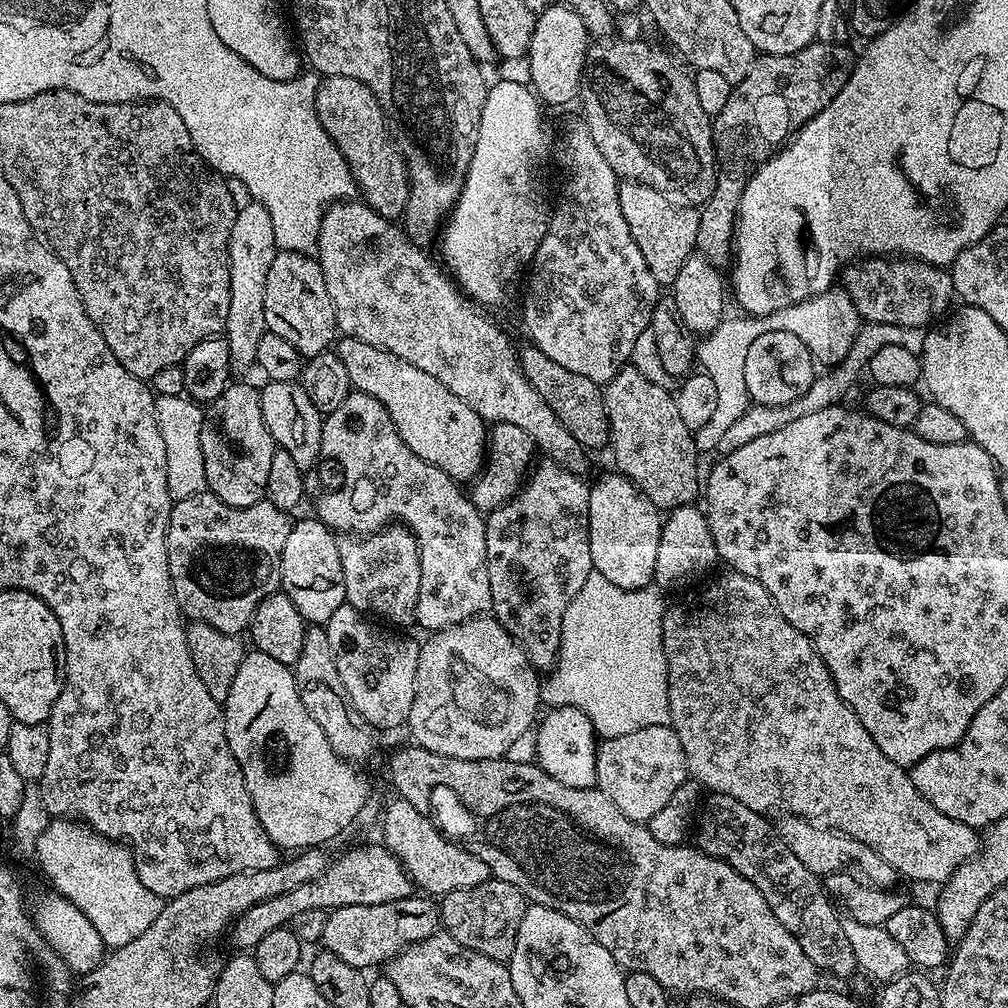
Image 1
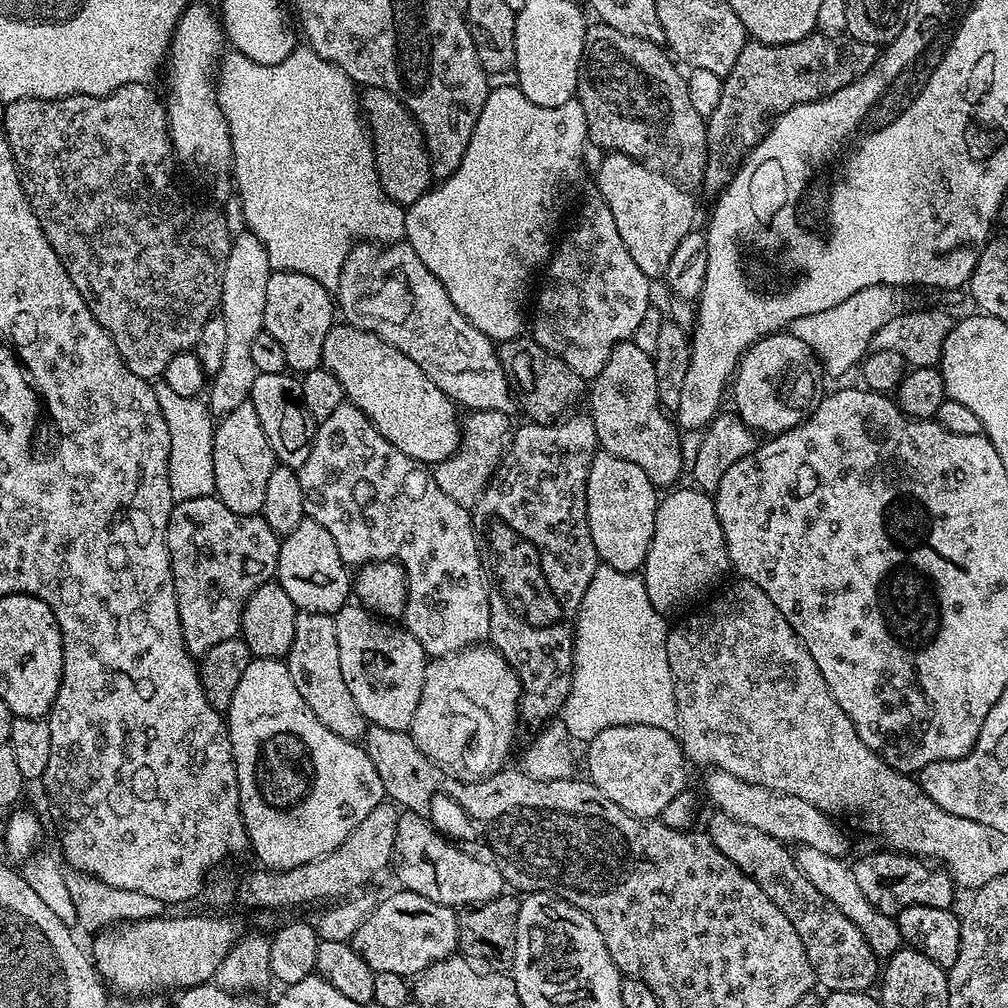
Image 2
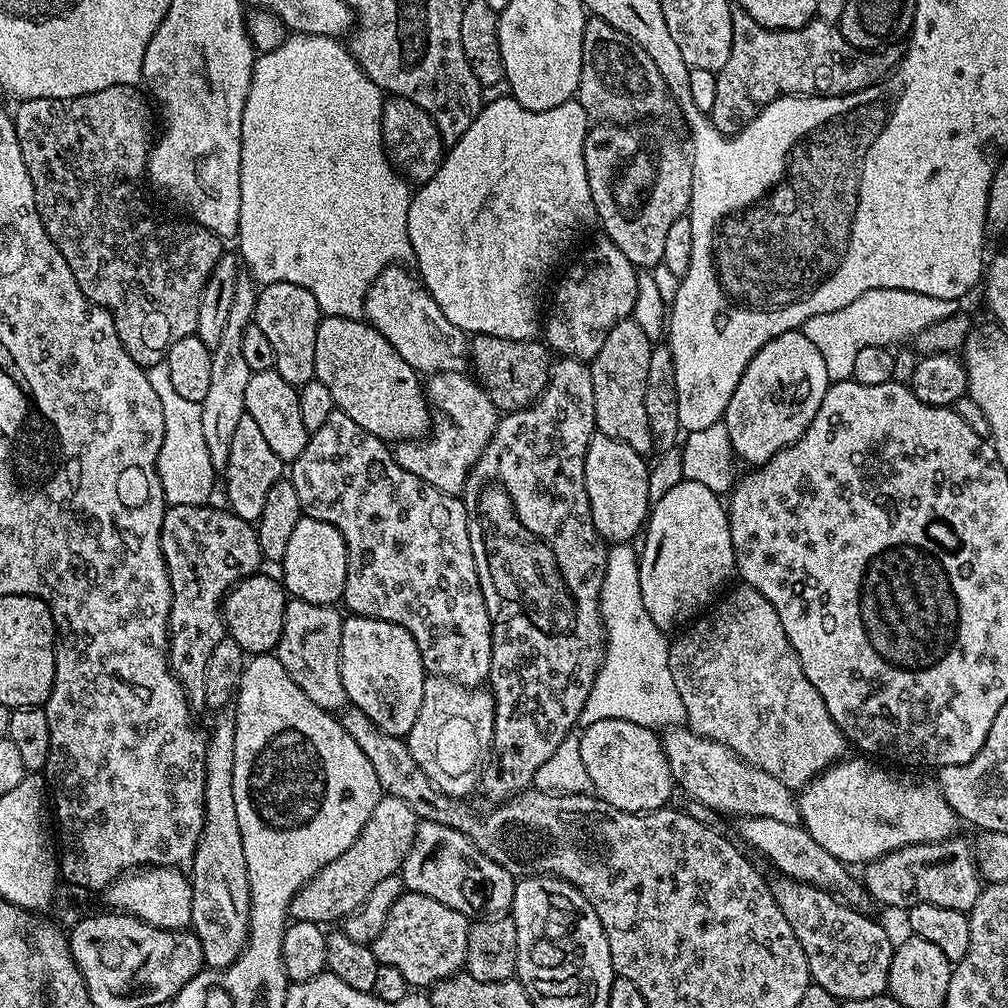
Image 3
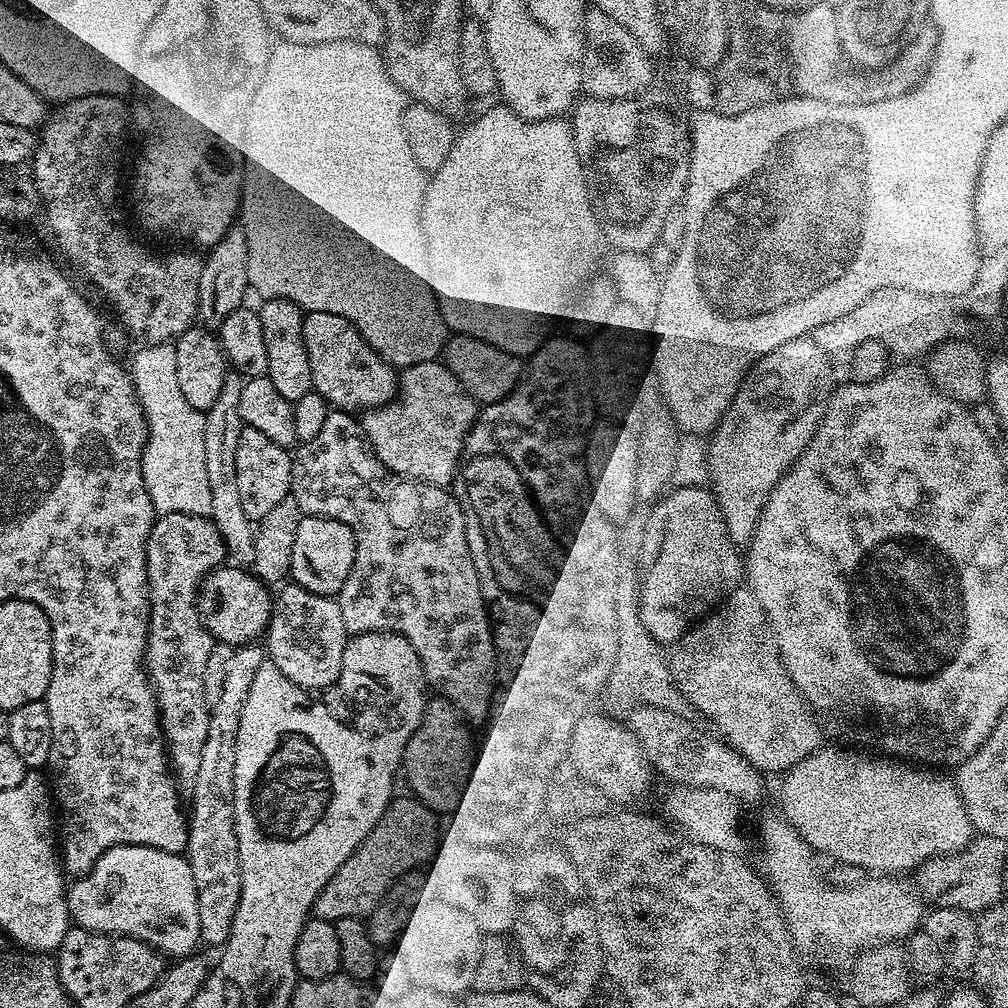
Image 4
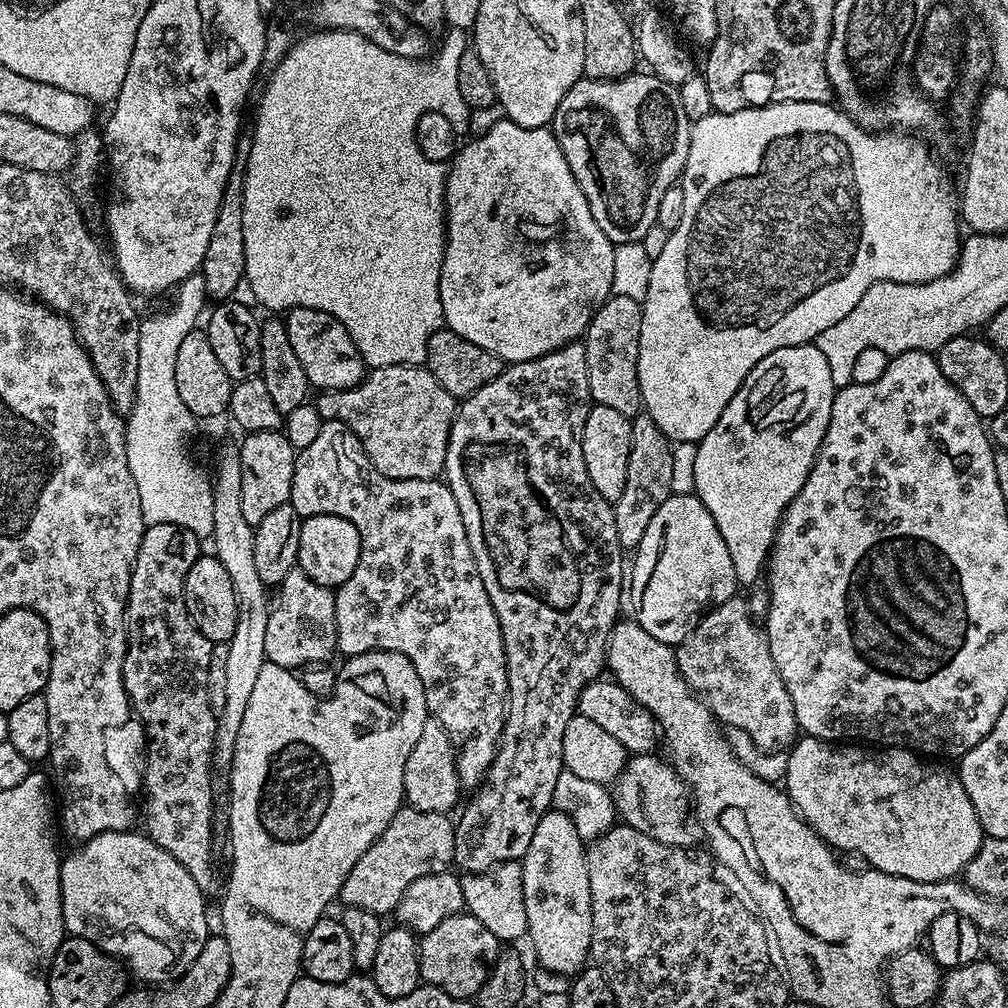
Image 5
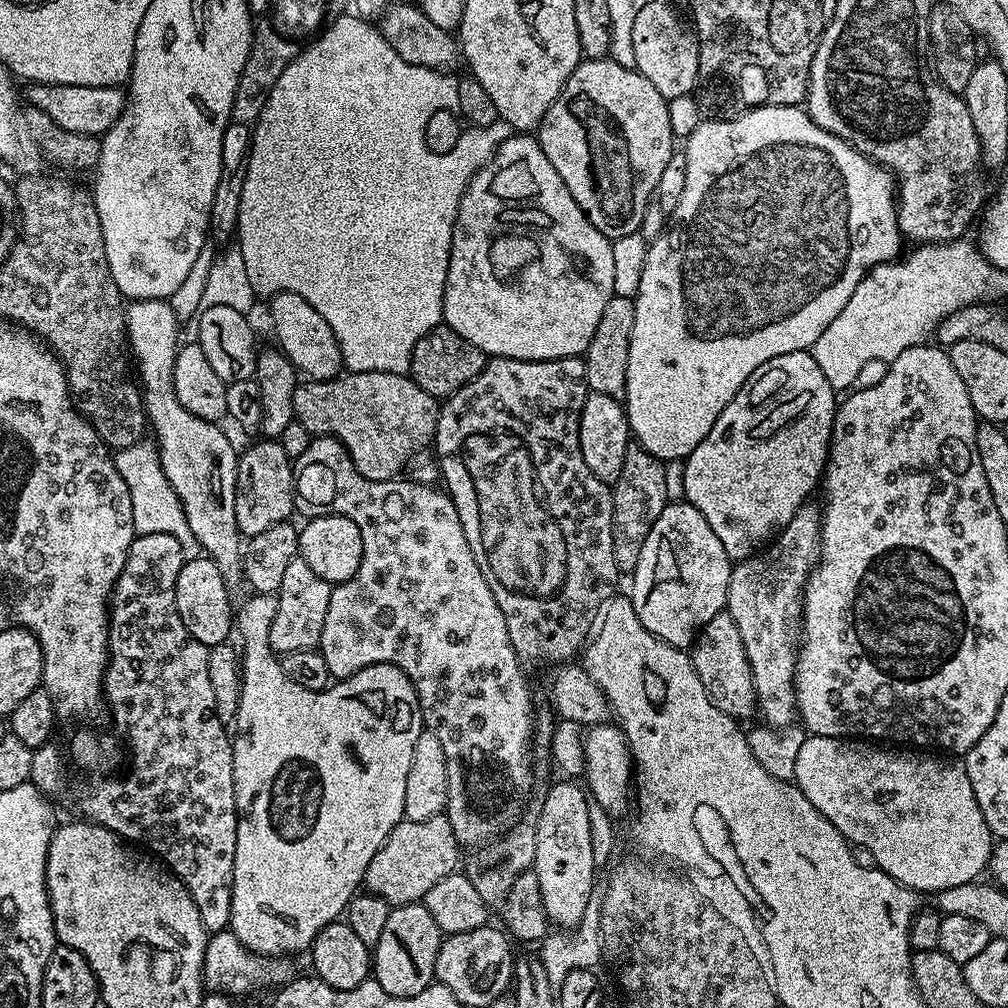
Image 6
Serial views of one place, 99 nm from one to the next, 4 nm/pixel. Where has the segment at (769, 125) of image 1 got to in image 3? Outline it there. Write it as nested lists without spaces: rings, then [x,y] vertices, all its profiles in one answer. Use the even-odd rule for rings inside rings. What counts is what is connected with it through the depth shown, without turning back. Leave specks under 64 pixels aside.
[[[733,7],[730,58],[726,58],[726,66],[716,73],[718,91],[710,113],[712,125],[725,136],[735,136],[760,113],[761,108],[785,94],[842,96],[845,92],[869,88],[871,84],[879,84],[904,59],[904,54],[905,49],[899,43],[889,44],[879,50],[855,48],[846,42],[837,25],[827,24],[825,20],[813,18],[801,28],[767,28],[754,22],[754,18],[750,18],[743,8]]]

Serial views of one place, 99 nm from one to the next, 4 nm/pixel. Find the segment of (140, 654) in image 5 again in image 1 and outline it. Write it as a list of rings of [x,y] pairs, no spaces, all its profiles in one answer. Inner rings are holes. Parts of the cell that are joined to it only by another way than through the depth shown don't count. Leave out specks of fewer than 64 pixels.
[[[207,490],[173,503],[168,519],[166,550],[172,593],[189,621],[209,624],[222,634],[240,636],[251,625],[256,607],[280,588],[280,559],[294,520],[267,498],[254,506],[232,508]]]

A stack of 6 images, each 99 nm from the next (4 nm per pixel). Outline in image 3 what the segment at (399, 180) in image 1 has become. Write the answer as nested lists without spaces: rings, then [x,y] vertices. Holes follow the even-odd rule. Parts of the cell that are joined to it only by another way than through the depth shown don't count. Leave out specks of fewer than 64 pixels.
[[[389,95],[382,106],[382,138],[392,167],[405,180],[419,186],[438,174],[446,155],[446,145],[440,138],[438,126],[434,126],[434,118],[430,118],[422,106],[414,106],[414,102],[401,96]]]

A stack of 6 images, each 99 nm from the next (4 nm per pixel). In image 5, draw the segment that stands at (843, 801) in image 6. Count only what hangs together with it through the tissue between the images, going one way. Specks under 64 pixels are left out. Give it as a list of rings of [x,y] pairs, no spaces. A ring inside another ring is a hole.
[[[801,735],[799,739],[797,739],[796,743],[792,745],[790,751],[787,753],[788,765],[786,766],[786,774],[784,775],[784,779],[782,781],[782,787],[785,792],[788,793],[788,797],[792,799],[792,804],[796,808],[797,812],[799,812],[800,817],[805,820],[808,825],[818,833],[818,835],[826,841],[829,846],[831,846],[834,850],[839,850],[841,853],[844,852],[857,852],[858,855],[861,856],[862,859],[865,860],[865,865],[871,866],[877,872],[885,872],[886,874],[894,874],[895,876],[901,876],[902,878],[910,878],[911,880],[917,880],[918,882],[934,882],[935,880],[951,880],[953,878],[959,877],[961,873],[963,873],[964,867],[970,862],[970,858],[974,858],[974,854],[978,854],[978,850],[982,846],[982,842],[984,841],[985,834],[984,828],[978,822],[978,814],[974,814],[974,802],[970,802],[970,794],[966,794],[966,790],[962,786],[962,782],[960,781],[959,775],[955,771],[952,772],[948,768],[943,768],[943,763],[933,762],[931,759],[925,758],[917,753],[909,752],[907,748],[901,748],[899,746],[861,746],[856,742],[833,742],[831,740],[819,740],[818,738],[814,738],[813,736]]]

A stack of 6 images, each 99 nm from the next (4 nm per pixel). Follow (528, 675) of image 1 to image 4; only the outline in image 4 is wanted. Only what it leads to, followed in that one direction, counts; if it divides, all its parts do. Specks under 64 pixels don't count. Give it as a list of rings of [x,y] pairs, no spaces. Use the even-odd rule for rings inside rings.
[[[443,698],[429,699],[424,709],[424,716],[421,718],[420,725],[408,744],[402,751],[404,757],[404,768],[402,764],[402,772],[408,775],[408,784],[412,787],[411,795],[426,807],[432,809],[433,813],[451,814],[456,811],[460,795],[464,789],[464,783],[468,781],[470,771],[470,752],[468,756],[468,732],[464,729],[465,721],[458,715],[455,707],[449,704]]]

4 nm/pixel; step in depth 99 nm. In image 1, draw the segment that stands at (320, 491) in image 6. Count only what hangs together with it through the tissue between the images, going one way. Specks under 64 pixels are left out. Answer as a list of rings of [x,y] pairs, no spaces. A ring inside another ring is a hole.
[[[349,392],[346,402],[342,402],[338,410],[327,413],[323,422],[320,454],[323,459],[336,461],[340,469],[340,487],[319,493],[315,519],[337,534],[351,534],[356,538],[381,532],[393,522],[409,528],[416,535],[422,562],[422,586],[418,590],[415,623],[428,628],[429,633],[485,615],[492,606],[490,574],[486,566],[485,517],[472,504],[465,489],[463,492],[460,489],[463,487],[438,466],[418,458],[418,454],[402,442],[390,414],[386,414],[386,406],[382,406],[378,398],[370,398],[370,394]]]

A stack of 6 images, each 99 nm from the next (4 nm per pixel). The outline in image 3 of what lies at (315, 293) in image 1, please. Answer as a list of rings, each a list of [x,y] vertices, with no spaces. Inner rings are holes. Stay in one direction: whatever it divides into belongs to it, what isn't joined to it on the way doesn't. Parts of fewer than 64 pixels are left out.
[[[274,282],[263,285],[256,298],[254,323],[270,342],[274,350],[275,370],[286,382],[297,386],[316,379],[314,370],[314,338],[318,338],[318,326],[322,313],[314,294],[294,282]]]

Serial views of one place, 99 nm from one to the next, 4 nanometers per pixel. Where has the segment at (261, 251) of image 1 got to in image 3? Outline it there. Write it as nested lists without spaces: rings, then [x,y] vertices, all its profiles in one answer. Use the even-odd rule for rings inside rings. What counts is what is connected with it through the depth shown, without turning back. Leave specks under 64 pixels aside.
[[[237,275],[234,303],[230,305],[230,319],[226,321],[226,330],[222,333],[218,346],[212,349],[210,386],[206,390],[206,398],[200,403],[206,450],[209,451],[210,462],[218,474],[223,473],[224,467],[228,464],[230,442],[234,442],[234,429],[237,428],[239,420],[246,415],[246,382],[250,382],[253,373],[250,366],[246,366],[246,357],[242,355],[242,334],[249,324],[253,323],[257,295],[251,275]]]

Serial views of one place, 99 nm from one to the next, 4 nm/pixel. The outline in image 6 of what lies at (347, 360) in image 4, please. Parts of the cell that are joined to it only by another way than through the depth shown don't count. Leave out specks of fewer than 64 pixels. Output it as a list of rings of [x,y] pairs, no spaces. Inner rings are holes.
[[[278,292],[271,297],[272,304],[272,328],[276,331],[276,340],[282,349],[288,361],[295,366],[297,373],[303,374],[308,380],[335,380],[341,375],[344,368],[344,359],[342,358],[342,350],[338,346],[338,338],[334,338],[334,330],[330,330],[330,322],[326,322],[326,318],[322,318],[322,314],[318,314],[318,310],[314,310],[314,306],[310,306],[310,302],[306,302],[306,298],[302,298],[302,294],[290,294],[289,292]]]

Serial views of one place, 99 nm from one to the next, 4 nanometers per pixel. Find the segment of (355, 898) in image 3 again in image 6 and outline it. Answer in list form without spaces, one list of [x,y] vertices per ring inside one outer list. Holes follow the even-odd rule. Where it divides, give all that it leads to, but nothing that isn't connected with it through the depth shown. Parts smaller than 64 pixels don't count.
[[[447,815],[426,818],[426,822],[403,819],[394,826],[394,830],[390,830],[378,854],[370,858],[363,887],[382,897],[389,906],[415,904],[423,901],[428,891],[438,886],[438,882],[442,882],[442,878],[457,871],[461,863],[460,852],[462,853],[461,845],[457,844],[454,838],[454,830]]]

